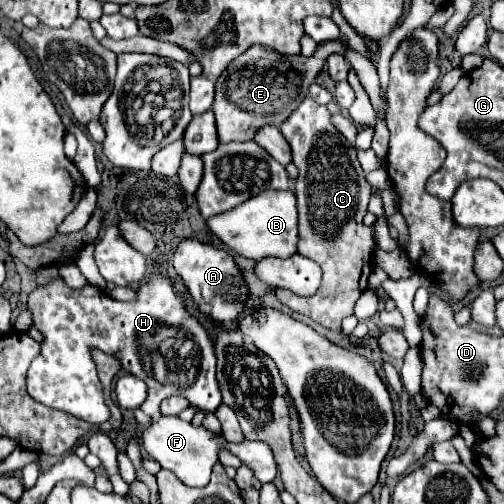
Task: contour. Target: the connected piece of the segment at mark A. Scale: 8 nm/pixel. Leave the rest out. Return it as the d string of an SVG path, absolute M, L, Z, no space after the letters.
M182 239L174 253L174 269L186 283L186 289L202 315L208 319L216 323L236 323L244 315L244 303L250 295L248 283L244 281L234 257L224 249L216 249L210 243L200 243L198 239Z

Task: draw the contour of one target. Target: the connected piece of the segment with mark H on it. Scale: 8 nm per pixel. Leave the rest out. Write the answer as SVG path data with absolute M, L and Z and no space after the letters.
M150 273L148 279L136 291L136 301L122 303L110 299L98 287L82 287L70 289L64 285L60 277L56 277L50 285L38 287L28 295L28 307L32 307L34 327L42 333L44 341L40 343L40 353L32 361L28 375L26 375L26 389L28 395L52 409L64 411L82 419L86 423L101 424L110 418L110 411L105 404L103 388L96 375L96 363L92 359L92 349L100 349L106 355L112 355L120 361L122 369L136 375L148 385L148 399L140 405L146 415L158 415L160 403L166 397L180 395L190 401L192 407L200 411L214 413L222 403L222 395L216 381L216 349L208 329L196 319L184 303L178 299L176 289L172 287L172 279L166 273Z

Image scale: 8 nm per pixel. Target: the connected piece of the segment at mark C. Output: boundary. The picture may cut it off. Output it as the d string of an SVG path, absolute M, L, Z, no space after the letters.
M312 99L304 103L280 125L282 135L292 147L292 161L300 169L296 181L300 241L298 253L314 259L322 267L322 285L311 297L301 297L291 291L275 288L281 303L296 313L302 313L328 329L340 329L340 321L354 313L354 303L366 287L372 273L372 229L362 223L370 201L364 171L356 159L352 145L332 127L330 111Z

